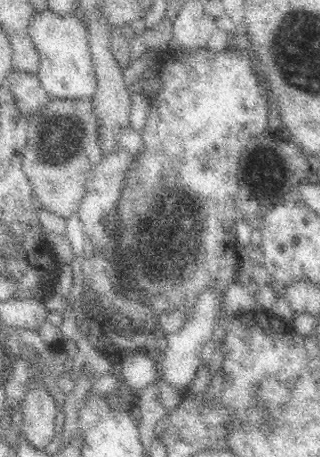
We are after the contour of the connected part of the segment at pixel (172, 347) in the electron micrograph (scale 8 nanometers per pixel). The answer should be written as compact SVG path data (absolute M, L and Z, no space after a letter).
M204 291L194 308L194 318L191 321L185 322L176 333L167 336L168 348L165 357L159 360L158 363L157 382L165 382L177 394L185 395L188 392L191 382L195 380L199 368L203 365L202 351L204 347L214 340L213 330L215 330L219 308L221 308L221 303L219 303L217 293L215 291Z

